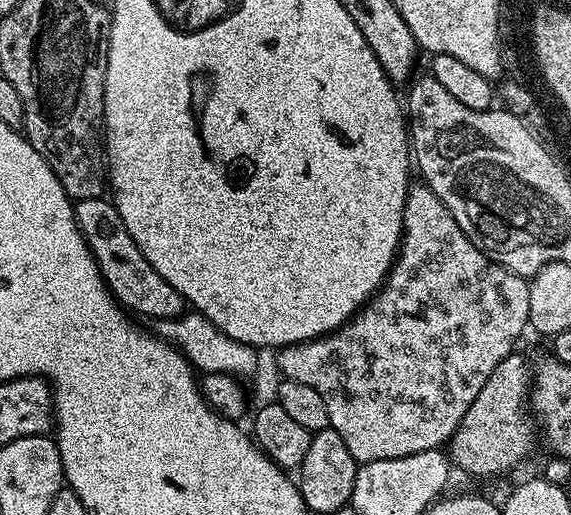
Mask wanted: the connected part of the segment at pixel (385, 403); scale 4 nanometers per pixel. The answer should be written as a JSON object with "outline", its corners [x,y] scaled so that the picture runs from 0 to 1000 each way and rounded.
{"outline":[[[741,355],[723,357],[715,371],[711,402],[708,404],[708,456],[701,464],[701,487],[694,495],[694,509],[673,551],[665,555],[657,577],[650,577],[616,621],[599,637],[573,647],[567,654],[552,654],[548,662],[531,662],[520,670],[499,670],[482,687],[483,709],[497,722],[496,730],[508,740],[536,744],[536,751],[550,751],[557,767],[571,783],[571,806],[574,823],[592,845],[599,845],[599,860],[620,883],[627,899],[639,895],[660,895],[662,891],[697,891],[711,883],[725,883],[732,876],[753,876],[771,872],[792,847],[792,839],[809,821],[809,806],[823,798],[823,783],[844,759],[851,736],[865,728],[865,713],[879,705],[905,676],[904,660],[916,650],[918,639],[926,637],[925,614],[928,612],[928,557],[919,540],[895,530],[886,518],[879,518],[870,507],[862,507],[846,487],[828,472],[821,460],[802,441],[795,417],[760,379],[760,371]]]}

